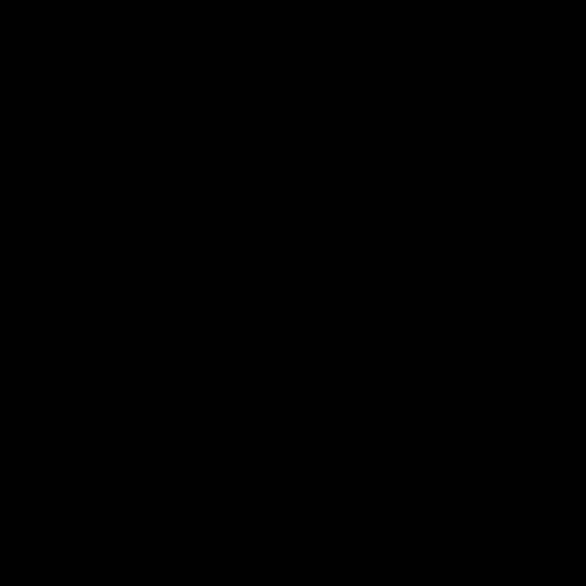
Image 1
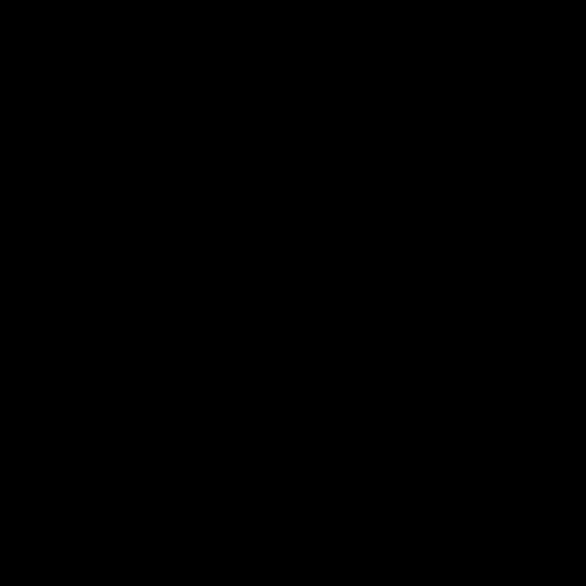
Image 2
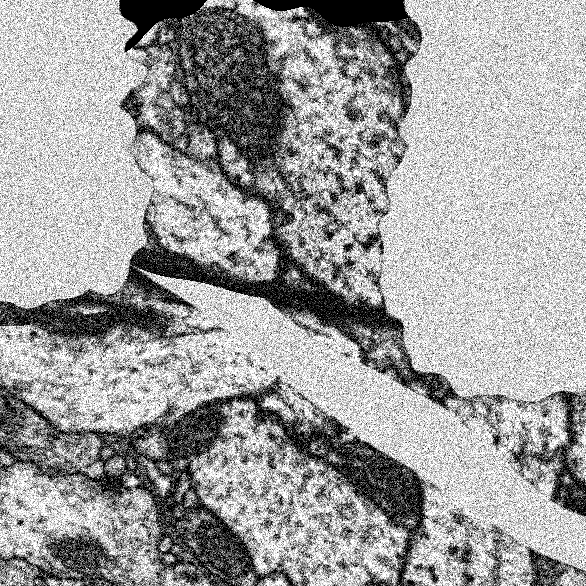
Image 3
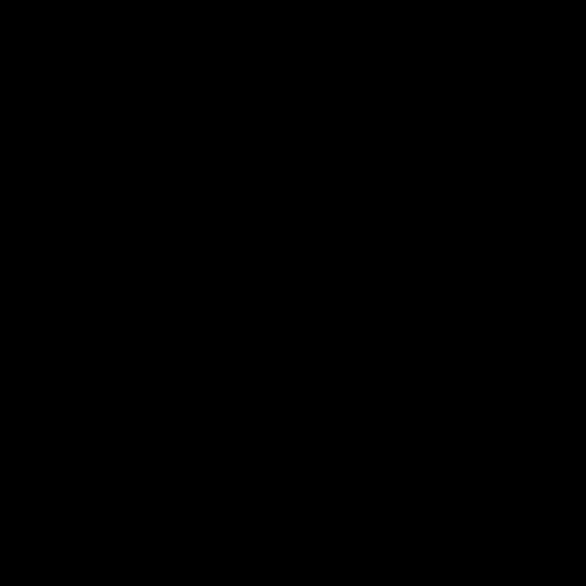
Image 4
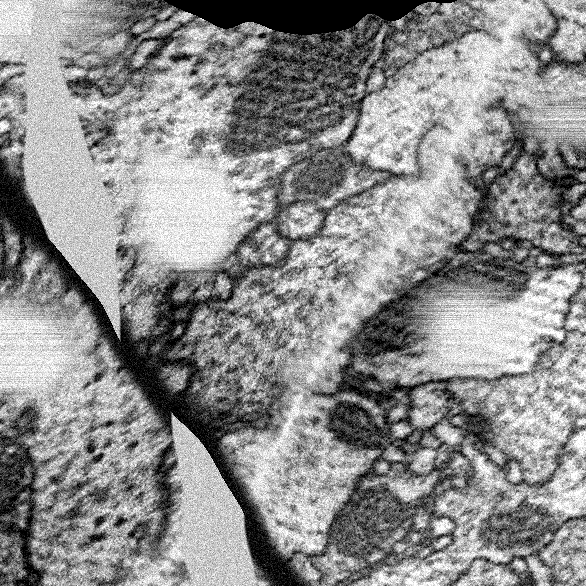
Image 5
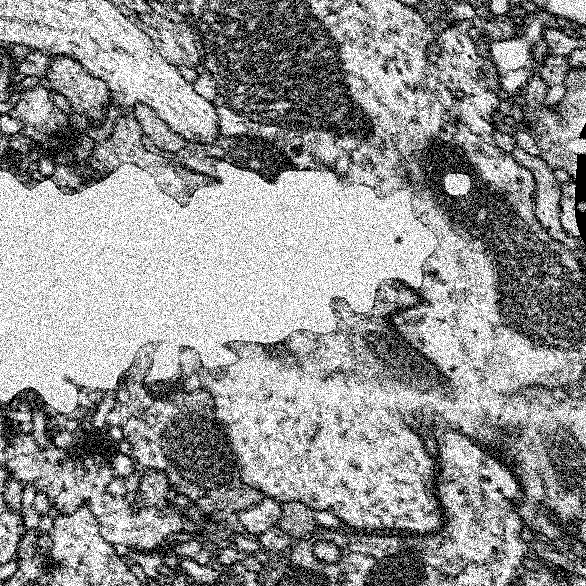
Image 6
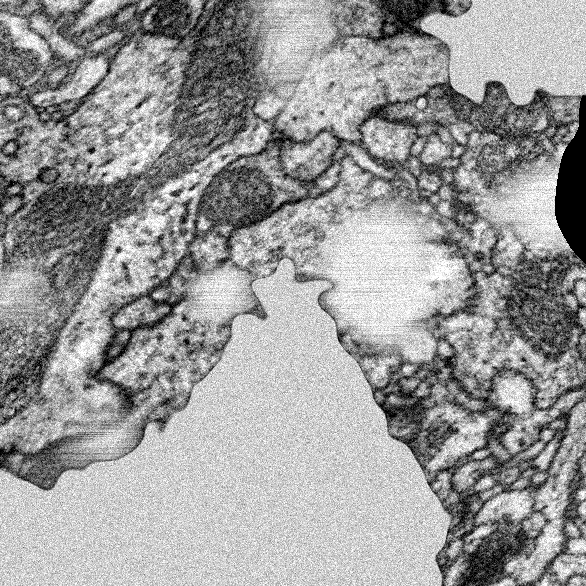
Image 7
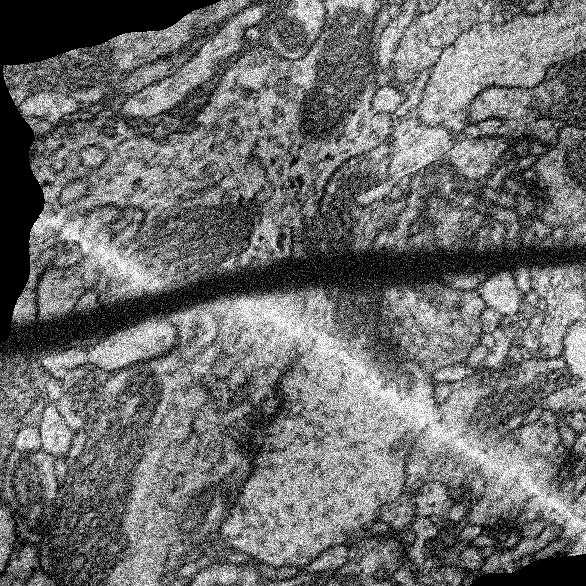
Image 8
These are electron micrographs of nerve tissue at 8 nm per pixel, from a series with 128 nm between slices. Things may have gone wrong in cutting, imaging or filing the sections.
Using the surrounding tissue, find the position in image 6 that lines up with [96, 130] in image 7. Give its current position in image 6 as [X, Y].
[404, 45]

